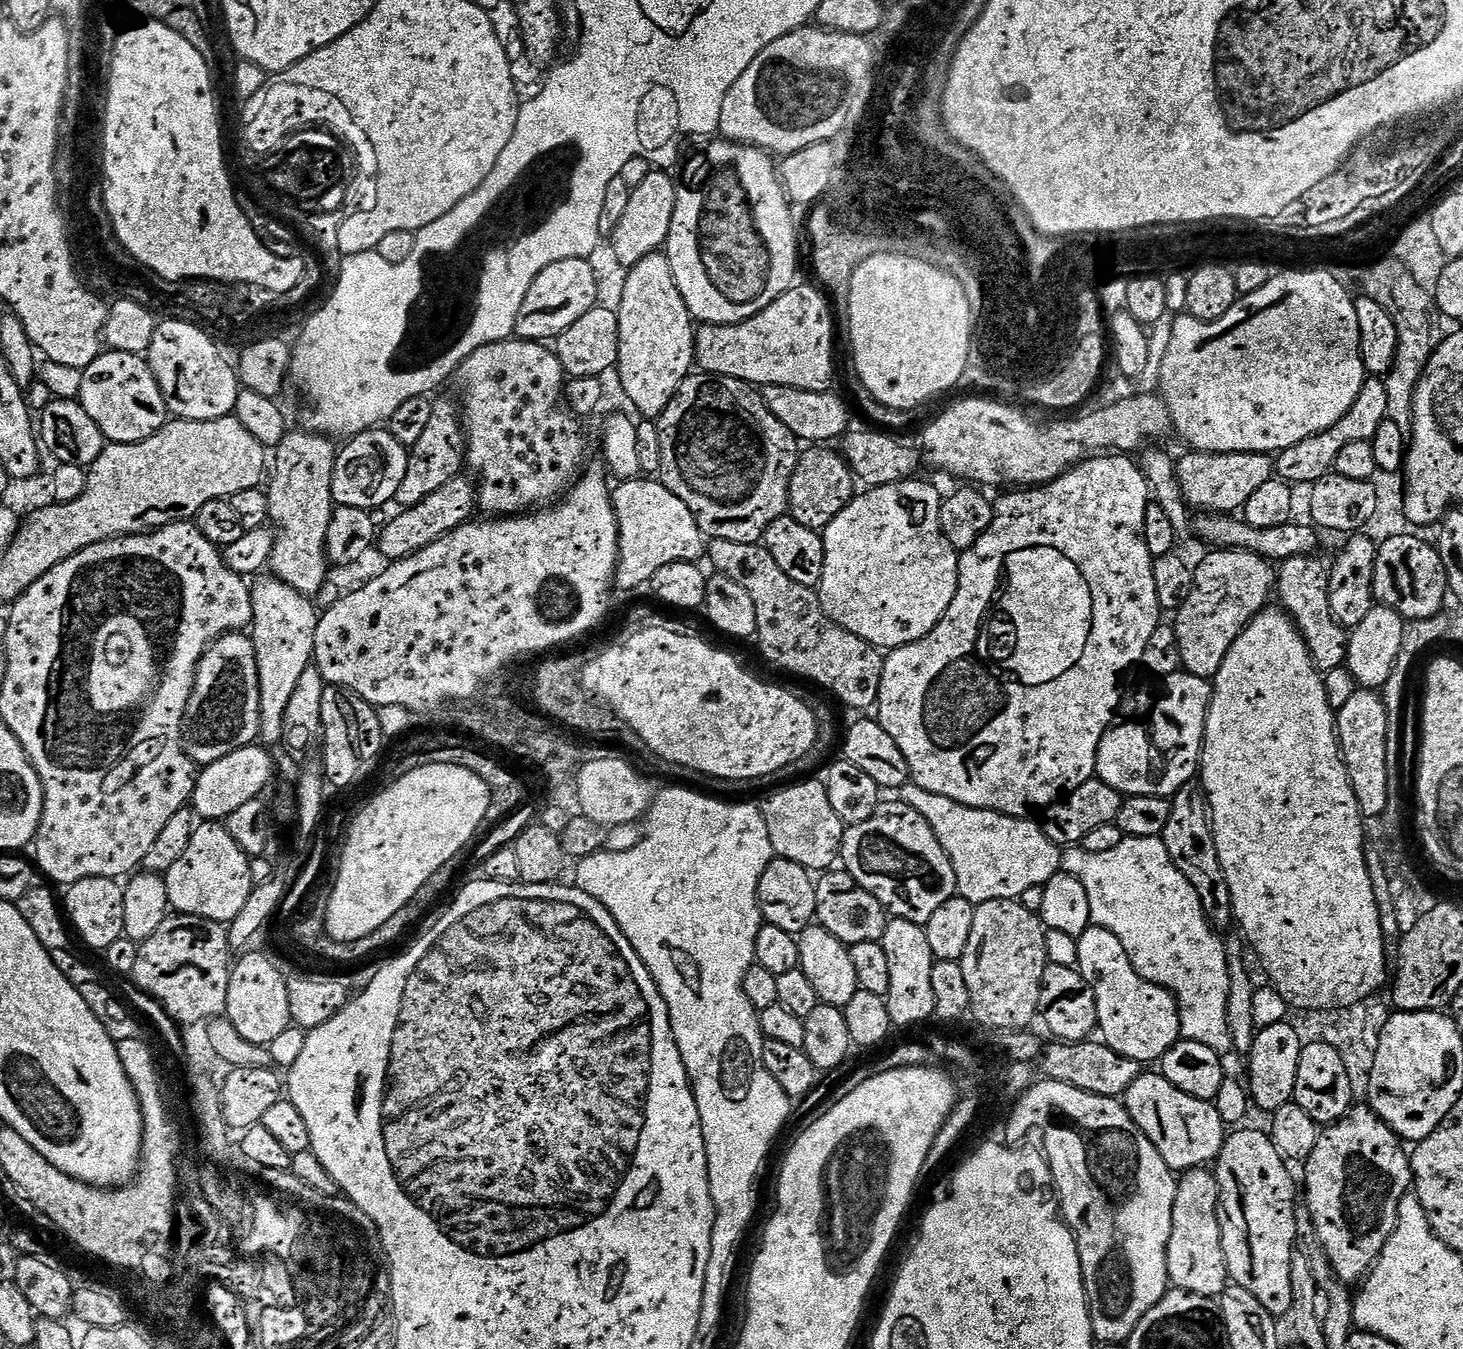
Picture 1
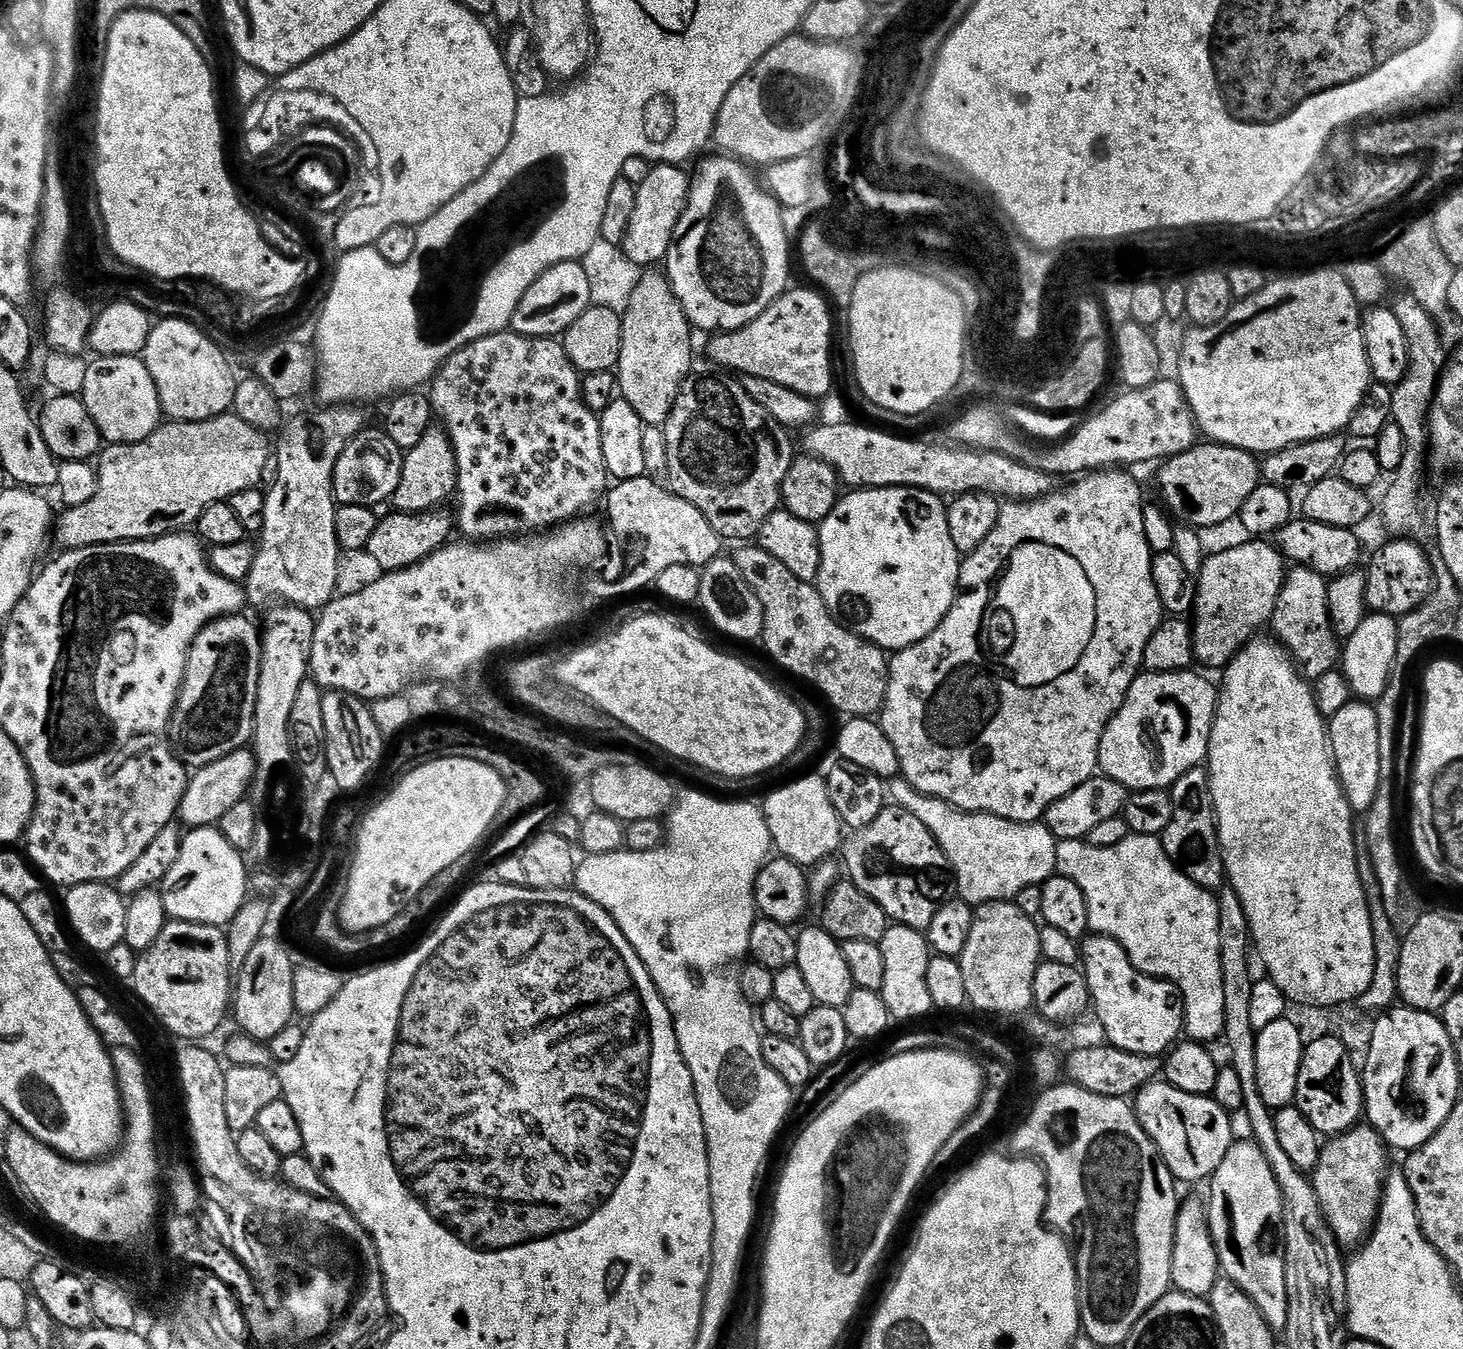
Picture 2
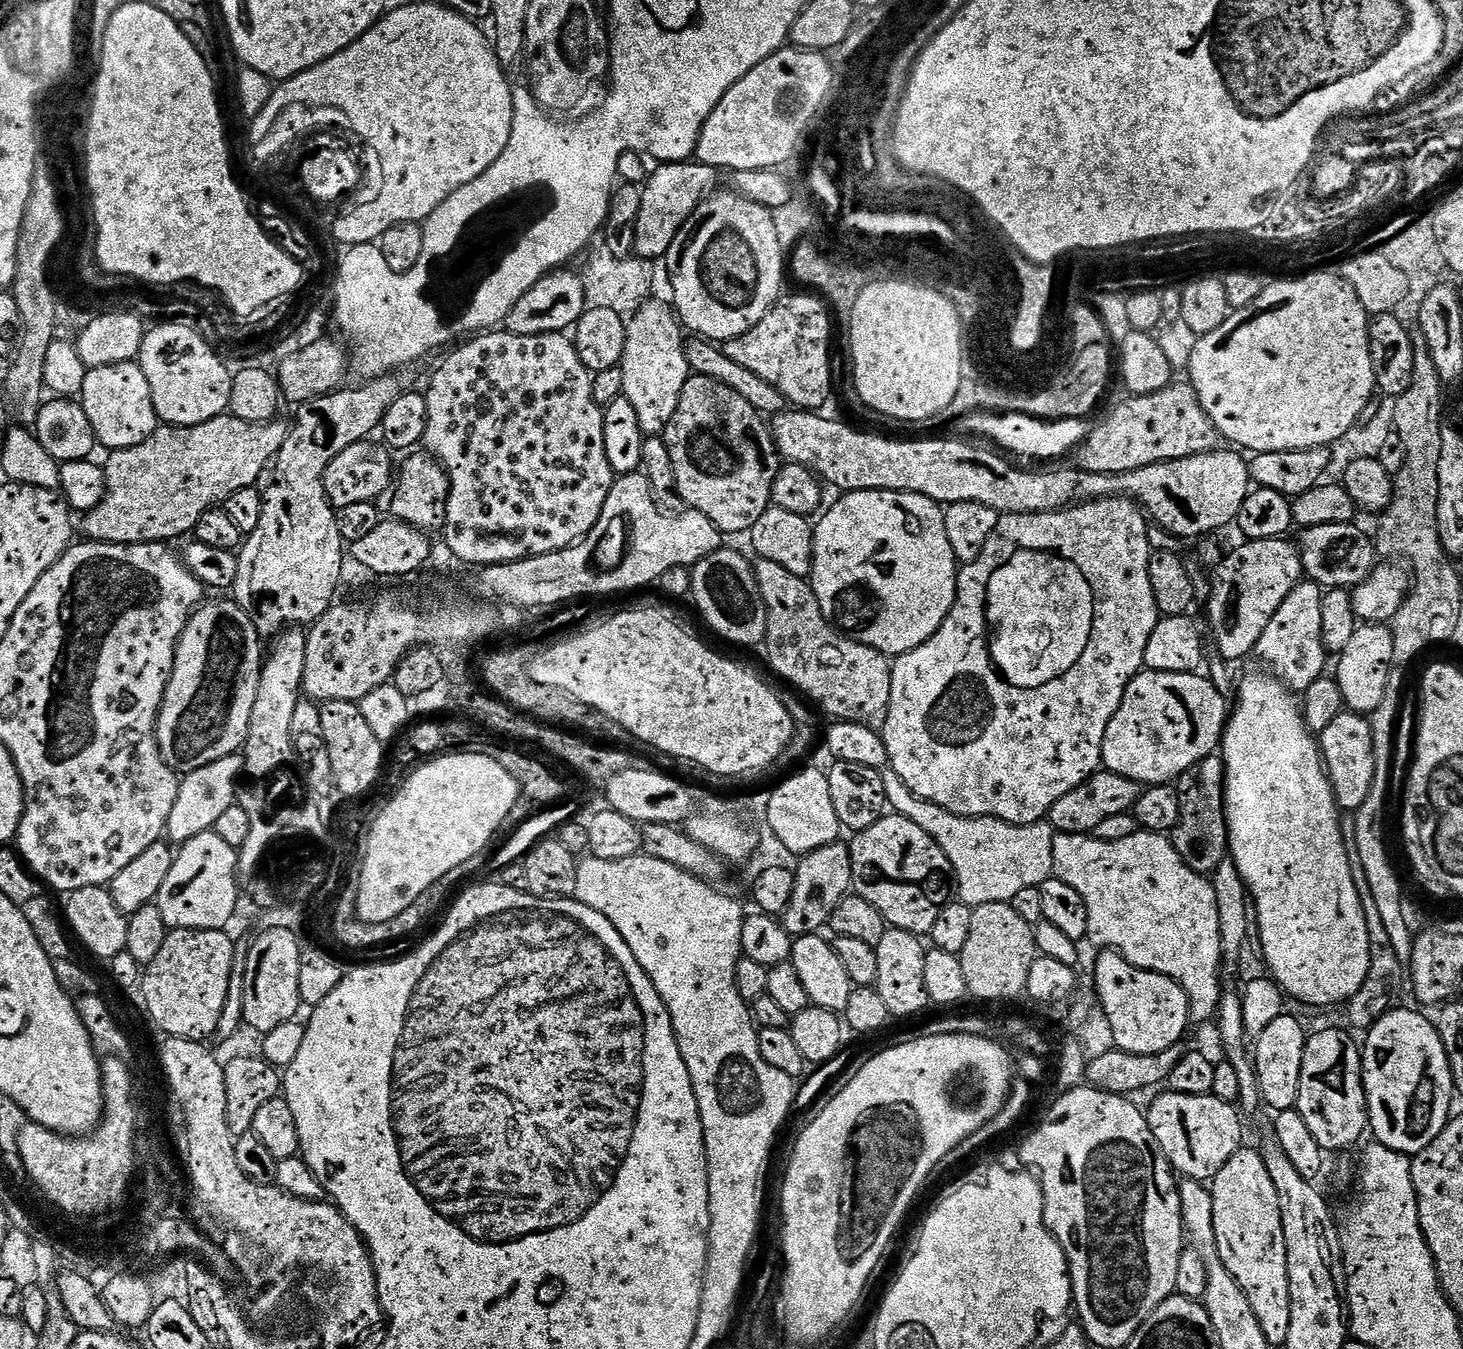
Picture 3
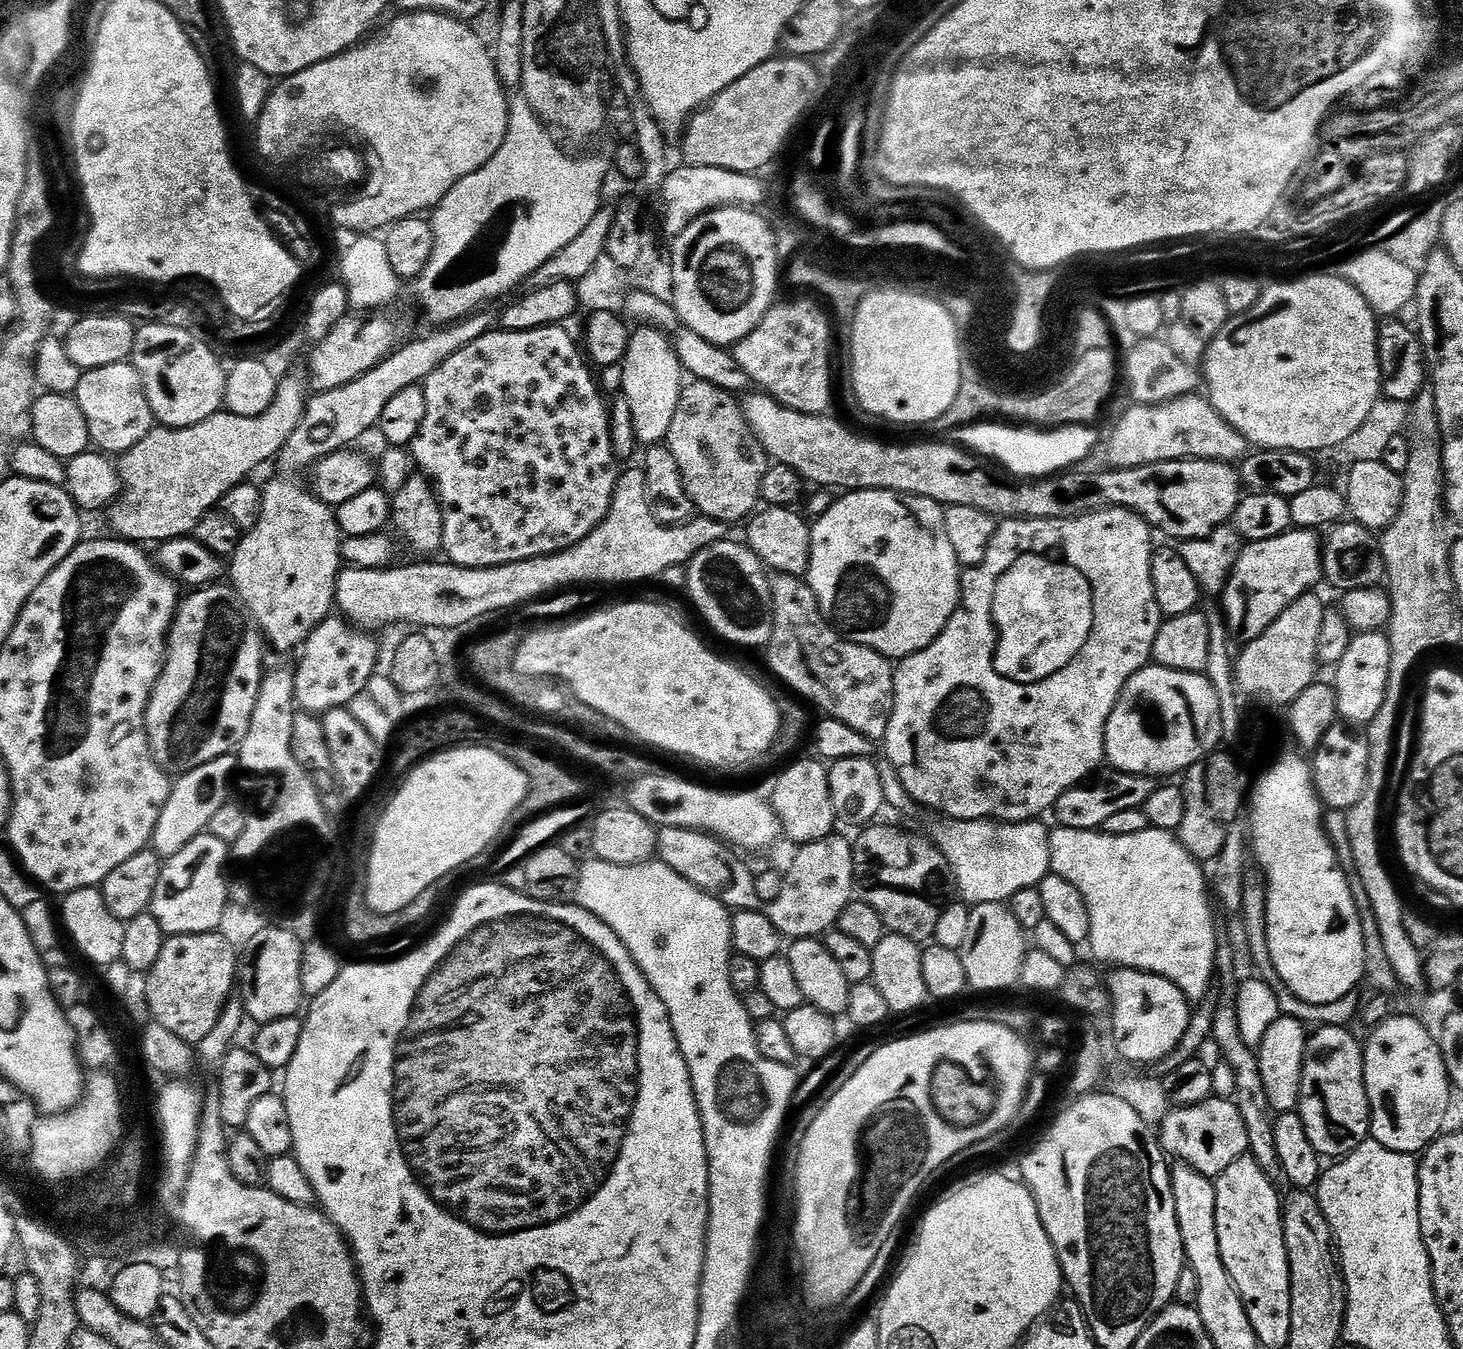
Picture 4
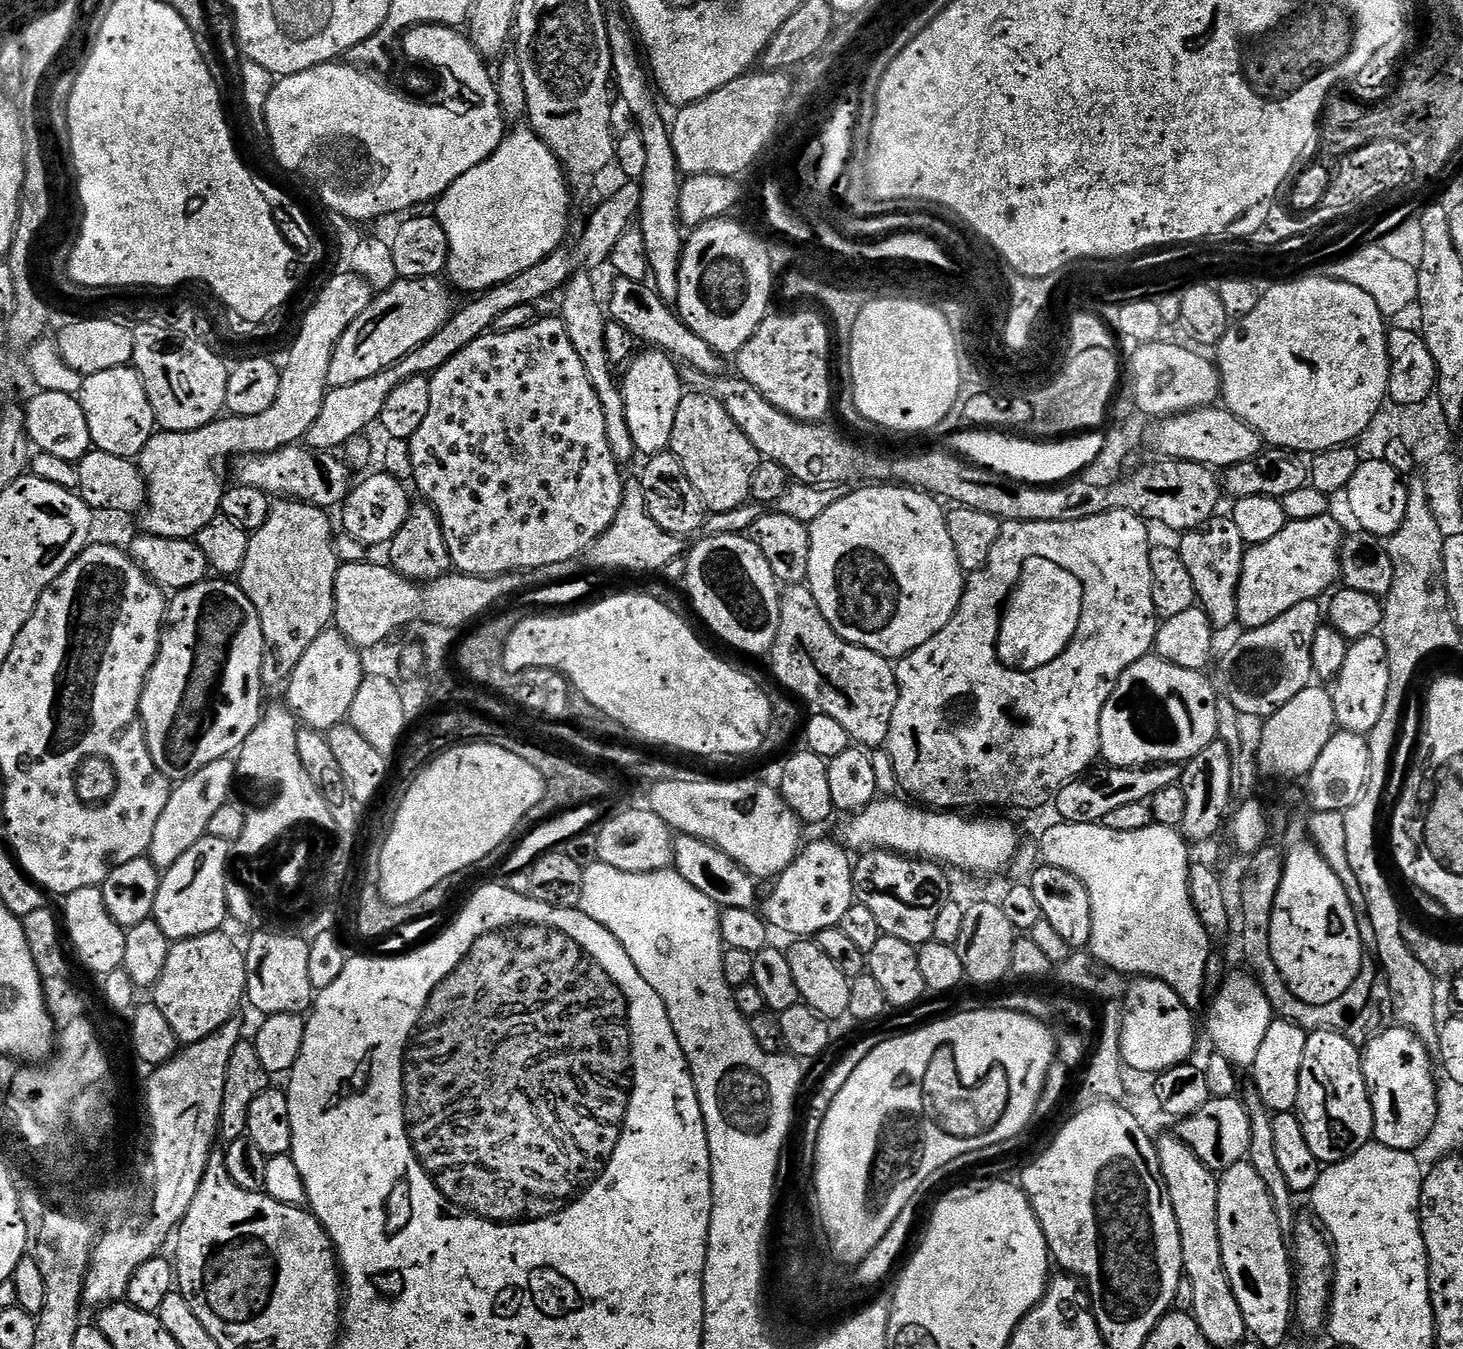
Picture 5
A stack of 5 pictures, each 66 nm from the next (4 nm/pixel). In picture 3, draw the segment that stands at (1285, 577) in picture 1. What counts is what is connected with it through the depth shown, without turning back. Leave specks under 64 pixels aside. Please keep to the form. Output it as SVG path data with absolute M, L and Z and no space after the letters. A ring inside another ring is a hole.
M1307 578L1301 580L1294 590L1290 590L1290 594L1286 594L1286 602L1278 606L1278 614L1270 618L1270 626L1262 630L1262 638L1258 638L1256 643L1255 655L1261 656L1276 679L1296 694L1304 693L1314 682L1318 682L1318 678L1326 672L1324 663L1330 660L1322 642L1323 597L1319 584Z

